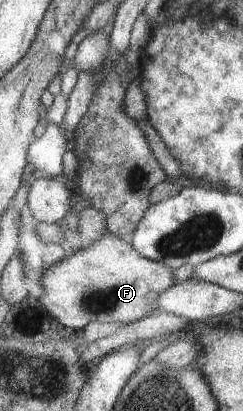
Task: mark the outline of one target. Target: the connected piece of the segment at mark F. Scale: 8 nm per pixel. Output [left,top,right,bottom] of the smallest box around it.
[41,233,180,329]

